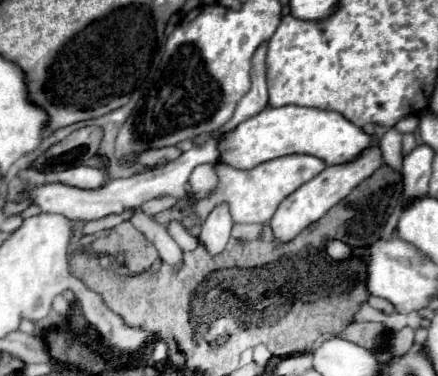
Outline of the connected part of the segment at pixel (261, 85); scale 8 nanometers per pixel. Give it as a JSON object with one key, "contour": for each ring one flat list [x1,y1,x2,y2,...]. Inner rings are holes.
{"contour":[[262,43,254,51,252,69,250,69,252,89,238,103,232,119,222,127,224,131,234,129,234,125,238,125,238,121,246,121,246,117,254,117,254,113,260,113,262,109,268,107,268,89,266,89,266,77,264,77,264,73,266,73,266,65,264,65,266,47,268,47,268,43]]}

